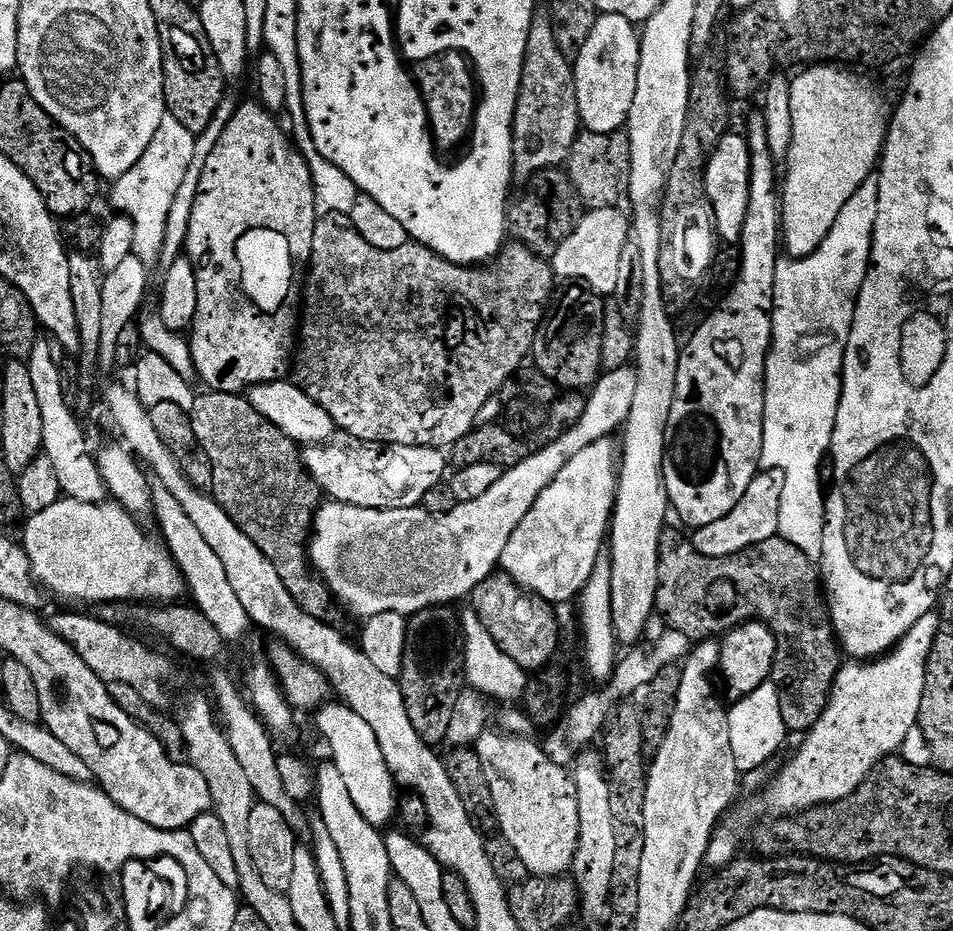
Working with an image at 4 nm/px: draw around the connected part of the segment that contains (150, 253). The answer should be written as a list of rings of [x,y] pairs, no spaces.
[[[165,114],[154,138],[150,138],[150,146],[146,146],[146,154],[142,154],[136,165],[111,185],[112,204],[117,208],[115,211],[133,220],[133,253],[146,265],[152,266],[159,261],[166,238],[170,206],[173,205],[178,186],[190,167],[190,160],[194,158],[196,138],[197,133],[182,126],[178,118]]]

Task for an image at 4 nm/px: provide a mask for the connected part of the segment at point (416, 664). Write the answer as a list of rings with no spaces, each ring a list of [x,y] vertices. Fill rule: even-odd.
[[[437,606],[412,613],[408,620],[404,661],[398,677],[402,698],[406,702],[406,714],[410,714],[410,722],[414,725],[414,730],[418,730],[422,742],[433,746],[440,746],[440,743],[443,745],[447,741],[450,717],[454,715],[454,706],[458,702],[460,693],[466,688],[464,630],[461,617],[458,612],[456,616],[454,609],[455,607],[452,606]]]

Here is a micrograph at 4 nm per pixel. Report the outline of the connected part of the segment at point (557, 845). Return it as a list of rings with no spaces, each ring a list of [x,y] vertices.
[[[500,730],[492,731],[483,732],[474,747],[492,795],[491,807],[496,808],[496,820],[500,823],[499,835],[507,840],[532,876],[563,877],[575,862],[578,850],[578,798],[573,777],[563,767],[555,765],[543,747],[539,743],[535,744],[534,739],[507,735]]]

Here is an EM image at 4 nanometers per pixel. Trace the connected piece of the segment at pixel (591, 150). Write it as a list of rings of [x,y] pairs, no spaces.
[[[587,130],[581,131],[580,137],[574,142],[572,152],[566,161],[566,171],[580,195],[581,205],[589,209],[609,208],[615,209],[615,204],[625,199],[630,178],[630,142],[627,131],[598,134]]]

